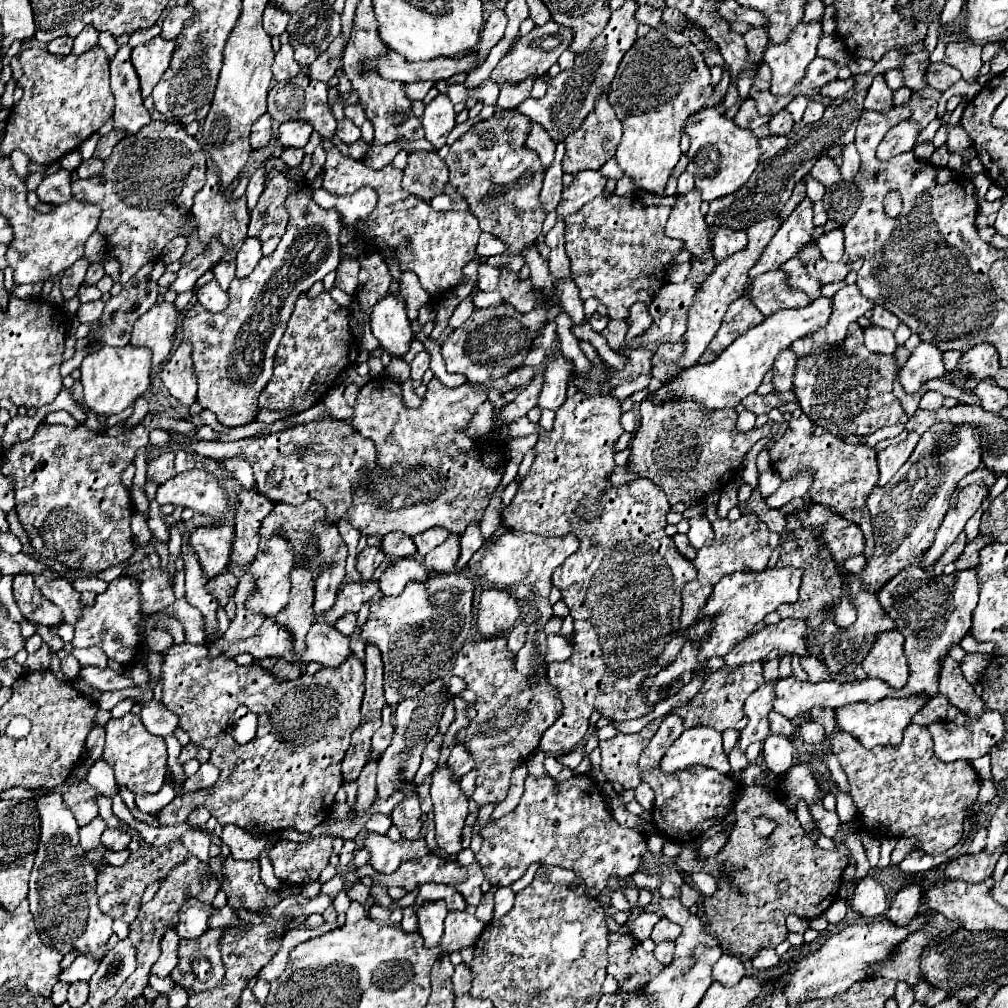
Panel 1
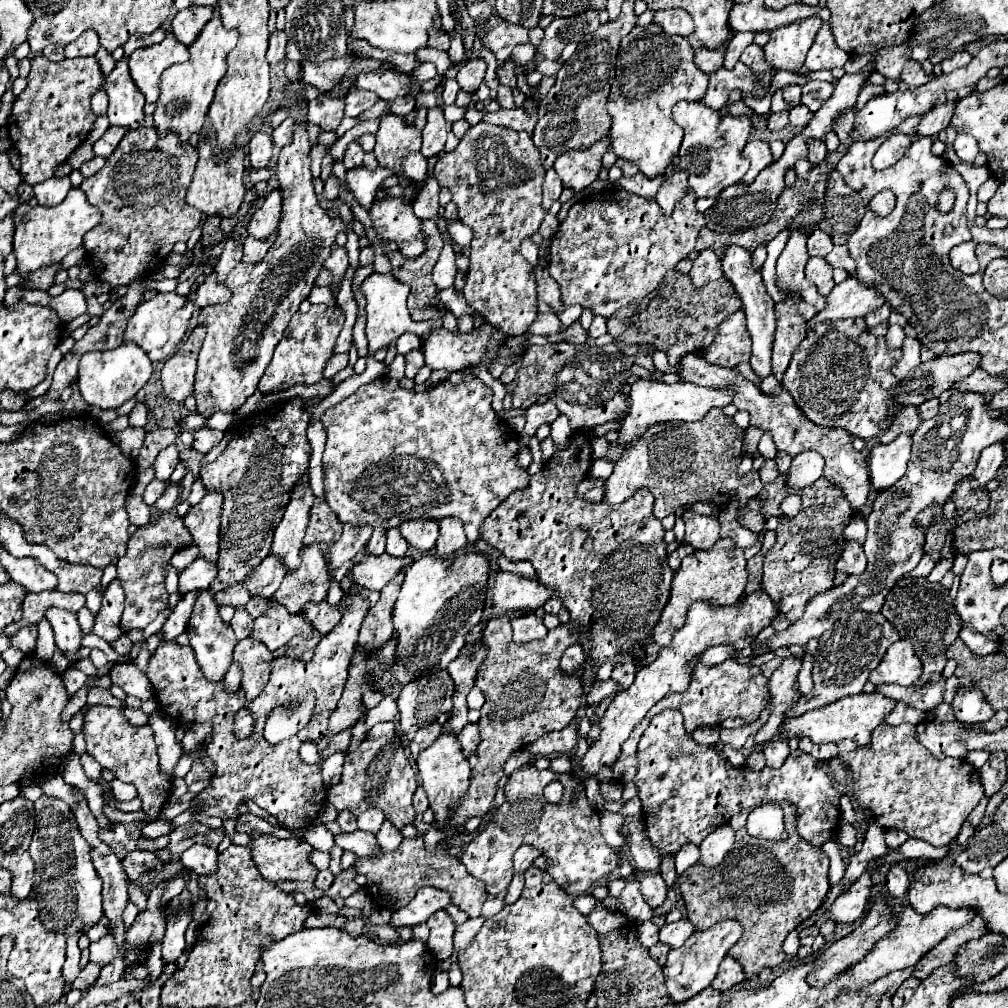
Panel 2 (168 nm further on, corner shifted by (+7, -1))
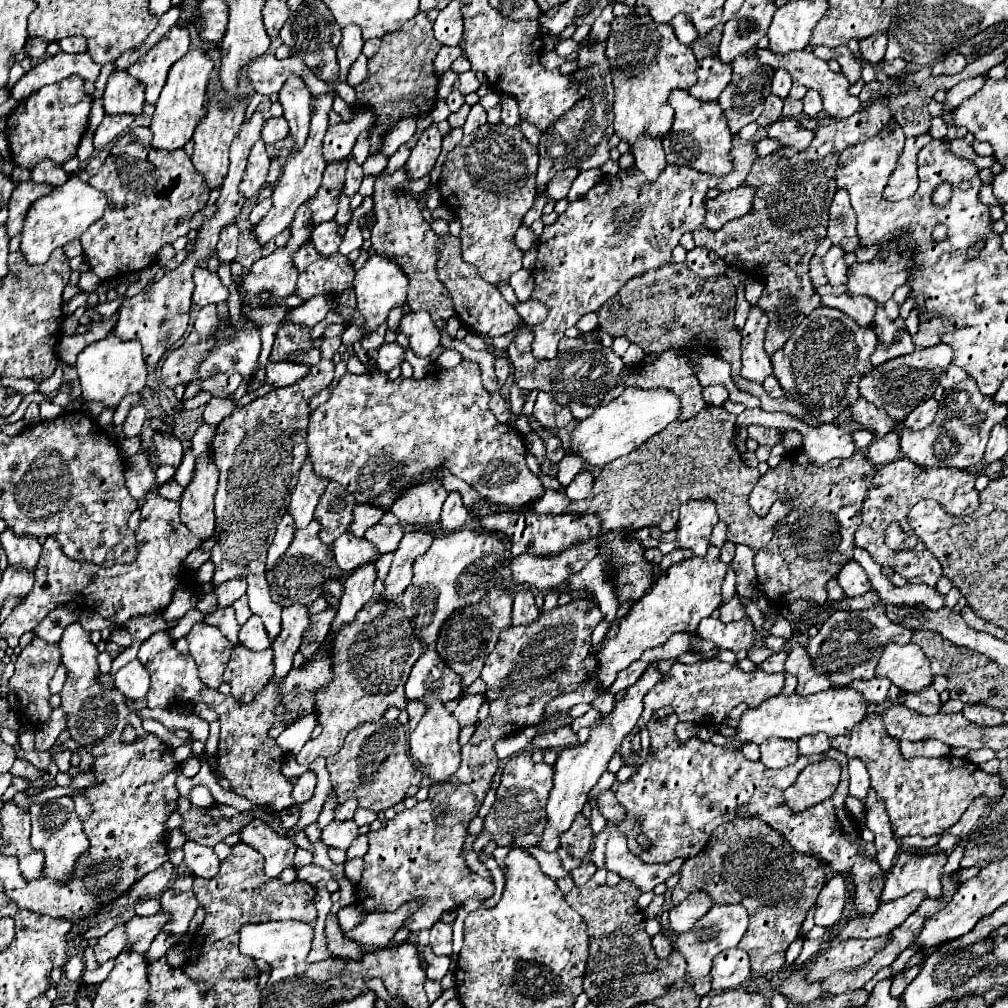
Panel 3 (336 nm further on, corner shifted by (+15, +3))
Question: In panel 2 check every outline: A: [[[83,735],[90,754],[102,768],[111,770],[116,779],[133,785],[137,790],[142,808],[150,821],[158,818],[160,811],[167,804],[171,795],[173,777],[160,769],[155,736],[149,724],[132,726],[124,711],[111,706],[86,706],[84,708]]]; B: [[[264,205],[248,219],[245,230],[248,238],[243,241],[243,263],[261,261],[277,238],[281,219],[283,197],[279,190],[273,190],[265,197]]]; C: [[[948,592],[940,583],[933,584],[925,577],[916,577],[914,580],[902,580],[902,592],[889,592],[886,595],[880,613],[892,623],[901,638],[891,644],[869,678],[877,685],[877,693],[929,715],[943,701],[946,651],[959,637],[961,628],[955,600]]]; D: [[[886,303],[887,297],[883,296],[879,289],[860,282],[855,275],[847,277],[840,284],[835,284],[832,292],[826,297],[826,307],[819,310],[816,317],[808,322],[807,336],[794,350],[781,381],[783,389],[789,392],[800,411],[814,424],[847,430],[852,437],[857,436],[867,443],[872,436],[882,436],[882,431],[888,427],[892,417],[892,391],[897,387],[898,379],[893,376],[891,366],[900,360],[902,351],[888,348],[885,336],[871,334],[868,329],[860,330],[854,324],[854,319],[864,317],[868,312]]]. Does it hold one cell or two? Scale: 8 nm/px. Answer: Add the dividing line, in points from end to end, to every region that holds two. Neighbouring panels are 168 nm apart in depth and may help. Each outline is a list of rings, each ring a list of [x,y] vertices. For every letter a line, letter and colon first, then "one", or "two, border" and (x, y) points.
A: one
B: two, border (276, 226), (266, 237), (258, 238), (254, 235), (248, 235)
C: two, border (901, 638), (904, 637), (914, 648), (922, 665), (922, 674), (912, 686), (877, 685)
D: two, border (853, 319), (824, 319), (817, 321), (808, 329)

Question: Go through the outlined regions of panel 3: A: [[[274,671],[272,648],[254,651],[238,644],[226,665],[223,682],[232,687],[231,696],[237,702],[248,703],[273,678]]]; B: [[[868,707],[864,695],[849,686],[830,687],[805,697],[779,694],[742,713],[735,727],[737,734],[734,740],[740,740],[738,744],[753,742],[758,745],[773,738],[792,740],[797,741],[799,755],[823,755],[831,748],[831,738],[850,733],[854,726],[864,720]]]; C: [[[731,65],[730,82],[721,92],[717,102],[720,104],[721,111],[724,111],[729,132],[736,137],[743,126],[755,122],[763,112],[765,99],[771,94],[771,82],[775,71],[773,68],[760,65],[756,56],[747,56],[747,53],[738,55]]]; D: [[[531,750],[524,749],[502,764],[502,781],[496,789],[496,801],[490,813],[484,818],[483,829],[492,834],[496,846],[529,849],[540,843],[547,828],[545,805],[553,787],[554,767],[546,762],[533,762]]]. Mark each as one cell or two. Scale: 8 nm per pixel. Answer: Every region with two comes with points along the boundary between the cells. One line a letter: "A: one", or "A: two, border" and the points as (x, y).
A: one
B: two, border (830, 739), (823, 732), (818, 732), (801, 735), (796, 740)
C: one
D: one

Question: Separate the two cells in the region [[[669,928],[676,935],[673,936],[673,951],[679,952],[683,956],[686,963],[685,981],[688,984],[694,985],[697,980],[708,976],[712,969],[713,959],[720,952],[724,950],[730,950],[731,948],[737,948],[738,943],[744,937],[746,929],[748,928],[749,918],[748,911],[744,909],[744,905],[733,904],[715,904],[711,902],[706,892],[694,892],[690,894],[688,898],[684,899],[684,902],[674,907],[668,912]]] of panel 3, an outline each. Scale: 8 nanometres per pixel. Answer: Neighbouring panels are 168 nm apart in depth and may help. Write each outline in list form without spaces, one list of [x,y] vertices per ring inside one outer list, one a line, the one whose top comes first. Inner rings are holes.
[[[694,892],[690,894],[688,898],[684,899],[684,902],[674,905],[668,912],[670,930],[675,932],[676,935],[688,932],[699,918],[708,913],[708,910],[712,906],[713,902],[706,895],[706,892]]]
[[[715,904],[708,910],[708,913],[698,919],[688,932],[673,936],[673,951],[679,952],[687,965],[685,981],[694,985],[700,978],[708,976],[712,969],[713,959],[724,950],[737,948],[738,943],[744,937],[748,924],[748,911],[744,909],[744,905]]]

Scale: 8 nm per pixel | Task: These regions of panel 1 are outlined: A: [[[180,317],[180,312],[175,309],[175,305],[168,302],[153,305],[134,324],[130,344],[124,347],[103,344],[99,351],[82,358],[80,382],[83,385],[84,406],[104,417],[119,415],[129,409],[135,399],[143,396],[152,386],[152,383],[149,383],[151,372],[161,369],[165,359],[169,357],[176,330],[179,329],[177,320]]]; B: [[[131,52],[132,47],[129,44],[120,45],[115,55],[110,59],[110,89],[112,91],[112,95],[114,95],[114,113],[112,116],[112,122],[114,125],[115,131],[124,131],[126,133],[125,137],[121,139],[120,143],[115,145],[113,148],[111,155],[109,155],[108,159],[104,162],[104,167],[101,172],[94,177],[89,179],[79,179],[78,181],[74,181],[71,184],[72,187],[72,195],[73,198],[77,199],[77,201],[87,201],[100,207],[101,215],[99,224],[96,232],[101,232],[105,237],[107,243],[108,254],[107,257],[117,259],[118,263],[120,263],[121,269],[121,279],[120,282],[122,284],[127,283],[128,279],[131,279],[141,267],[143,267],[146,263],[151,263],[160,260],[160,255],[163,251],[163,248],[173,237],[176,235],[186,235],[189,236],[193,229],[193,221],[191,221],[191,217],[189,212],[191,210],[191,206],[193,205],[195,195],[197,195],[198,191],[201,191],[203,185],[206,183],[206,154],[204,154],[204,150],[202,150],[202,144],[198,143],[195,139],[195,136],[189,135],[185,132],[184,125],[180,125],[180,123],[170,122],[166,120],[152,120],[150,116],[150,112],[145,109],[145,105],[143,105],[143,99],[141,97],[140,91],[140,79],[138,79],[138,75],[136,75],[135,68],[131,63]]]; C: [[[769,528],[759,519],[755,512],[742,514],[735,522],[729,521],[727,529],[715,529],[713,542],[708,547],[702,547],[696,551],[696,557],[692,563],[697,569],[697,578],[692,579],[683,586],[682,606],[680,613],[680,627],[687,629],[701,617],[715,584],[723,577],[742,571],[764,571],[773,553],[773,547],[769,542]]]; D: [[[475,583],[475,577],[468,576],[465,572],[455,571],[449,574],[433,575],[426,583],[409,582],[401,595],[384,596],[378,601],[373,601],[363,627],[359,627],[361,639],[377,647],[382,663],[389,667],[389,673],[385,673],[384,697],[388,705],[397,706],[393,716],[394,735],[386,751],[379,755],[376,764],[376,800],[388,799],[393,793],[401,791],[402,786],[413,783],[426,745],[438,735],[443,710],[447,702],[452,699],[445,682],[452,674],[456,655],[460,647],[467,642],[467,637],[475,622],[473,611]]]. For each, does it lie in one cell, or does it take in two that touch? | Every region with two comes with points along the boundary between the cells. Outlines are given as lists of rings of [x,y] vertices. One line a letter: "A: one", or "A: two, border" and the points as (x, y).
A: two, border (130, 344), (145, 347), (151, 352), (150, 363), (154, 369)
B: two, border (152, 120), (147, 122), (137, 132), (126, 134)
C: one
D: two, border (445, 681), (443, 679), (435, 679), (429, 682), (417, 694), (403, 698), (397, 705)

